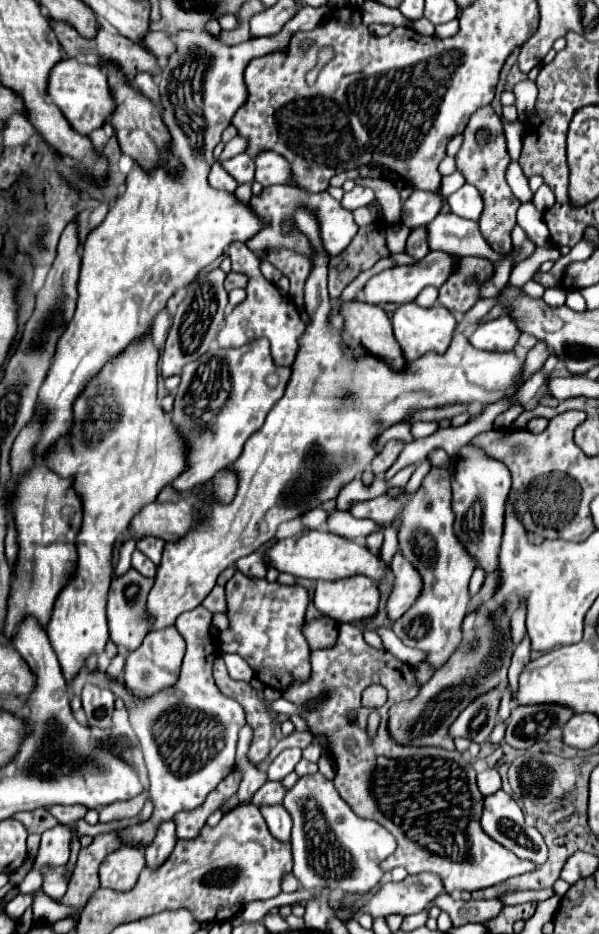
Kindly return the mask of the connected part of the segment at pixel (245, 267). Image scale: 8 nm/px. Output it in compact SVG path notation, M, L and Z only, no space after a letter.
M232 243L228 249L228 257L232 261L232 271L246 273L248 277L246 293L248 295L224 319L222 329L218 333L218 345L220 347L242 347L246 343L252 343L254 339L264 337L270 341L270 351L272 351L272 359L276 365L294 363L294 355L298 355L298 339L302 337L302 331L306 329L294 301L288 295L282 295L274 283L264 279L264 275L260 273L260 261L244 243Z

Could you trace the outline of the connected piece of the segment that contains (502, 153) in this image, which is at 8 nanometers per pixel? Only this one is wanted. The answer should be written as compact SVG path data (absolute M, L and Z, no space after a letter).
M490 105L480 107L468 121L466 131L464 131L464 143L462 149L456 155L456 165L458 171L464 175L466 183L474 185L484 201L484 211L480 215L480 231L488 245L498 251L498 253L510 253L512 251L512 241L510 241L510 231L516 225L516 209L520 201L514 197L510 191L504 173L510 163L510 155L506 151L506 141L504 141L504 131L500 117L494 113Z

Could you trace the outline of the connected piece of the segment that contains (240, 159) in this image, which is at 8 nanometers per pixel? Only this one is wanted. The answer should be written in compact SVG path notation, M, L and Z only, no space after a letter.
M240 153L240 155L224 161L222 167L238 181L238 185L250 183L254 179L254 161L246 153Z

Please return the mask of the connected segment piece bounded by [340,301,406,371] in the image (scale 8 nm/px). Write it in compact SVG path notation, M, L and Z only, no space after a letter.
M350 301L342 305L340 315L356 345L362 345L366 351L370 351L370 355L386 359L394 371L402 371L402 367L406 367L406 357L394 339L392 323L382 307L364 301Z

